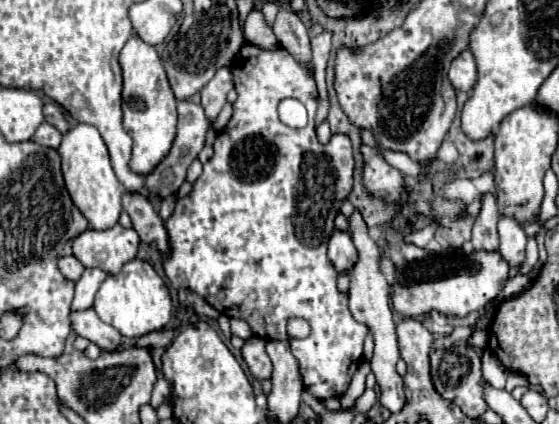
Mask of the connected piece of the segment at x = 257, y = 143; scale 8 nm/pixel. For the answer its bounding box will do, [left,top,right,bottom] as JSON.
[164,46,368,400]

